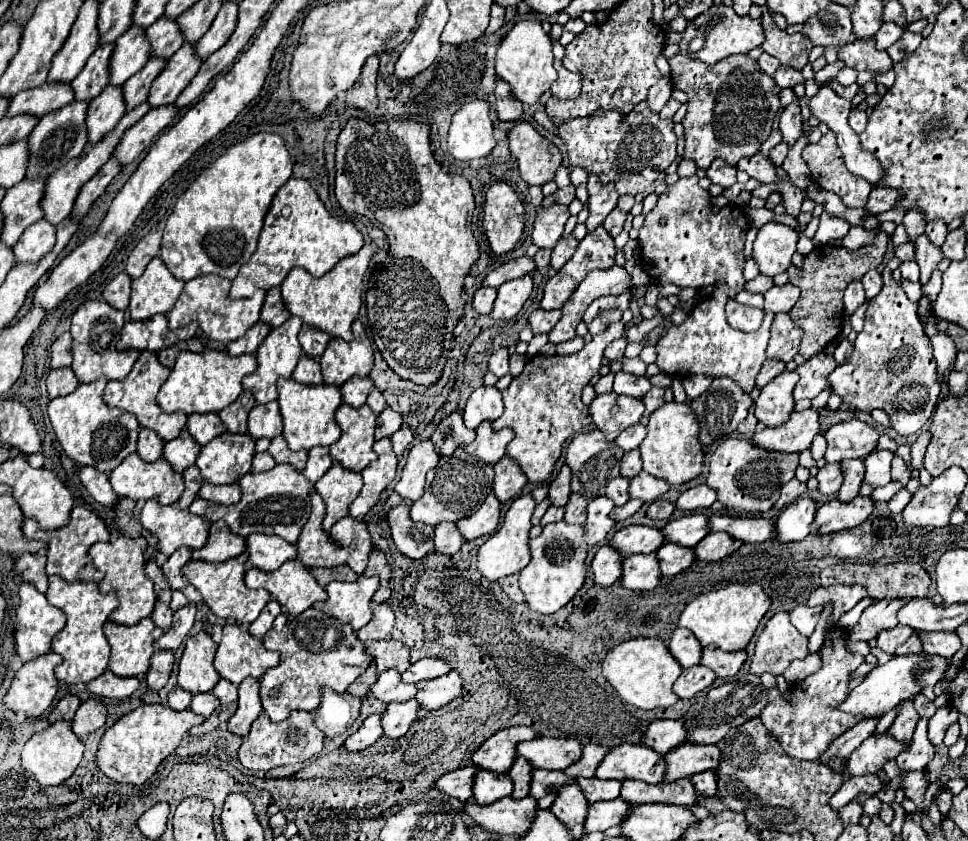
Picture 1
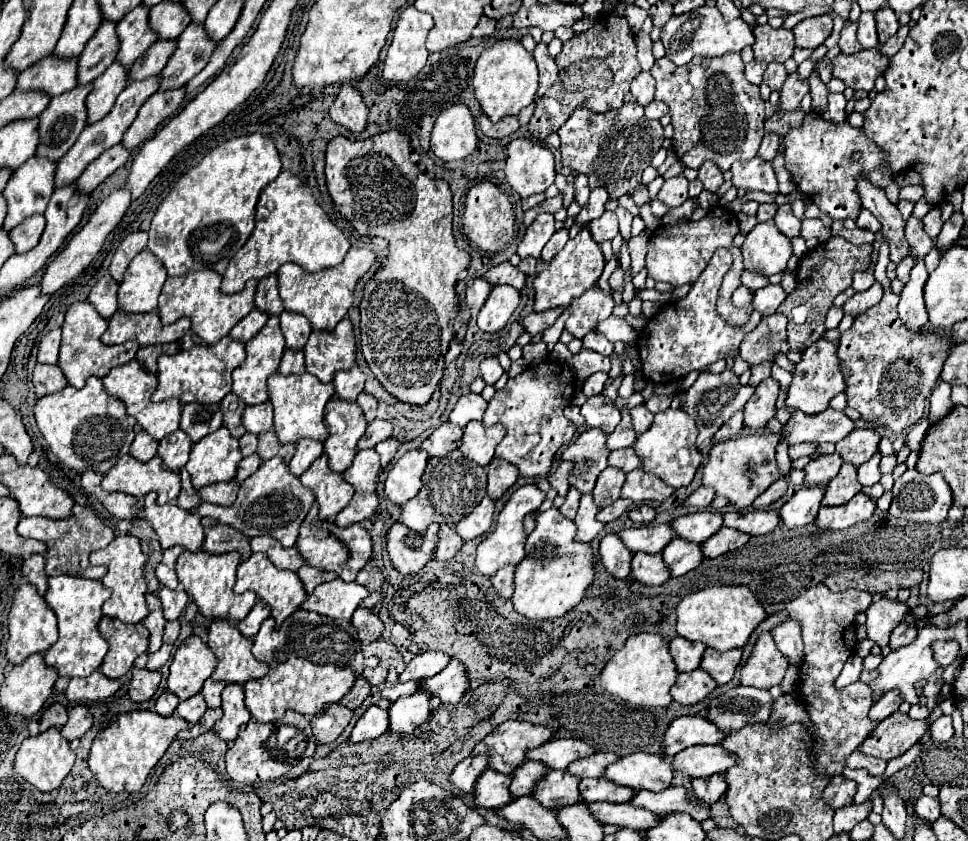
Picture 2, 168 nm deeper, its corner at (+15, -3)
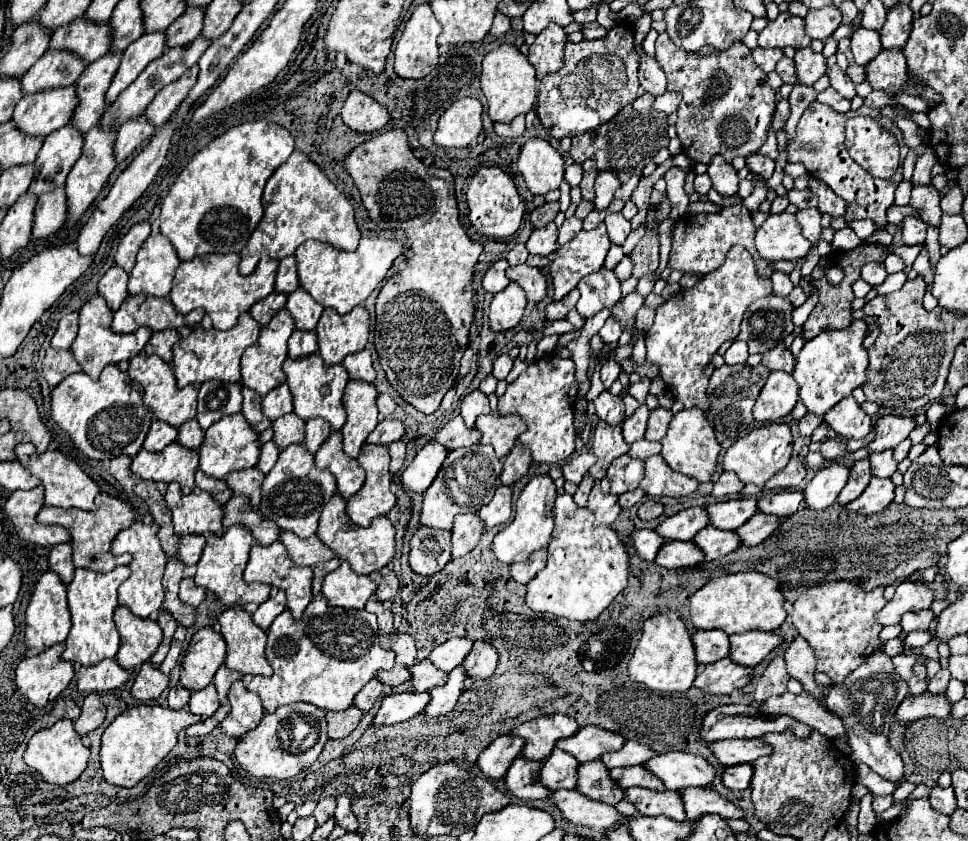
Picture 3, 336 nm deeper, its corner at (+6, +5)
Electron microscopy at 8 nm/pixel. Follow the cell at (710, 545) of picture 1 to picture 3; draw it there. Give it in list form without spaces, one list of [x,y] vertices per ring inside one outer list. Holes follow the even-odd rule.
[[[757,513],[745,525],[741,525],[741,529],[737,529],[737,533],[739,533],[739,537],[745,545],[759,545],[769,535],[773,535],[775,529],[785,519],[787,517],[771,517],[771,515],[765,515],[765,513]]]

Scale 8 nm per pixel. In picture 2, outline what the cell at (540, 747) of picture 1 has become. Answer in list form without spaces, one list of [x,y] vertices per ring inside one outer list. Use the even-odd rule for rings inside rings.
[[[552,739],[536,749],[528,749],[528,759],[544,763],[548,769],[566,769],[572,761],[592,753],[594,749],[580,739]]]

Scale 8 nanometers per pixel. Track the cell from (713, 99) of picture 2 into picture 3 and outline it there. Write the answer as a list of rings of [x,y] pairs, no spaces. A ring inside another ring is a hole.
[[[659,33],[655,59],[667,75],[667,89],[683,95],[675,129],[689,159],[709,163],[715,155],[723,155],[733,161],[735,157],[747,157],[765,143],[775,111],[775,91],[769,87],[767,75],[757,69],[749,47],[739,41],[725,51],[705,47],[689,53],[677,49],[667,33]]]

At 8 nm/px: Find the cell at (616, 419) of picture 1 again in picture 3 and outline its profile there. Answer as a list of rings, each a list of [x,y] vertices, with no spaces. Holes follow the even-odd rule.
[[[603,391],[597,399],[595,399],[595,413],[601,421],[609,423],[609,425],[619,425],[623,421],[623,413],[625,413],[625,405],[621,401],[621,397],[611,395],[609,391]]]

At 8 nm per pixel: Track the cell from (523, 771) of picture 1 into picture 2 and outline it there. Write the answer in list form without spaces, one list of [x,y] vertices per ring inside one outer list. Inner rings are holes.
[[[524,761],[524,765],[518,765],[516,773],[512,773],[512,783],[510,783],[512,797],[530,795],[532,787],[546,775],[546,771],[548,769],[538,761]]]

